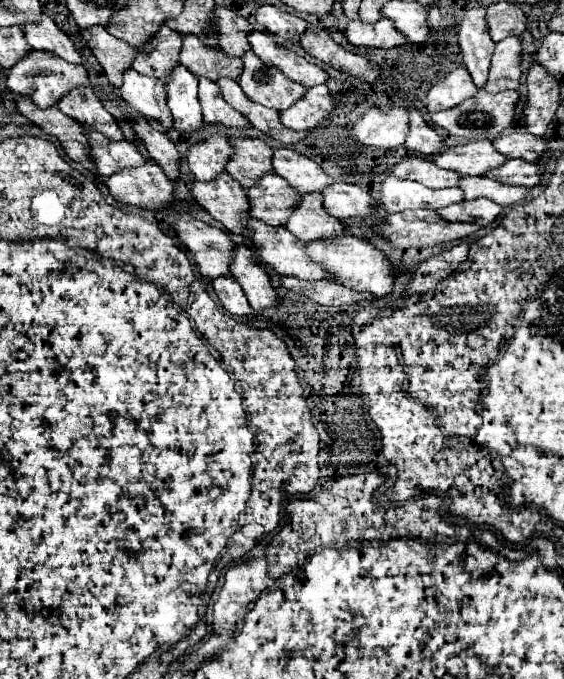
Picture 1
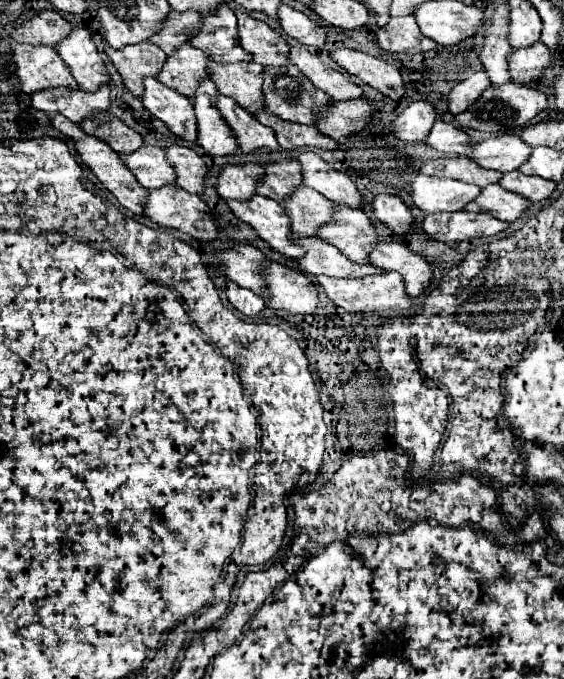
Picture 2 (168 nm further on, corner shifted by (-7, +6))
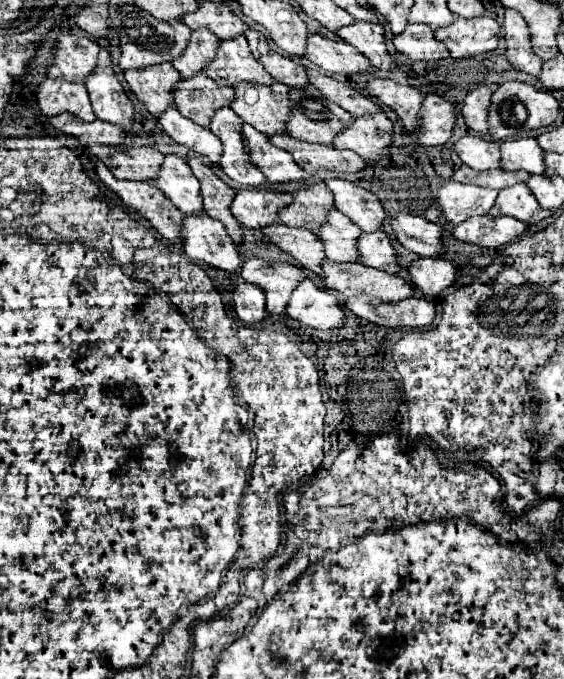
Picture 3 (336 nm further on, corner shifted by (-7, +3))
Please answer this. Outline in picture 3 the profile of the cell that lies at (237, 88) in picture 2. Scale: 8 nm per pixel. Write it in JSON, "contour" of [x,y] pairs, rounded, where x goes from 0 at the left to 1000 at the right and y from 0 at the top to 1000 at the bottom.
{"contour":[[[486,121],[482,127],[422,124],[418,144],[408,156],[436,183],[457,194],[479,200],[507,197],[507,180],[514,177],[514,130]]]}

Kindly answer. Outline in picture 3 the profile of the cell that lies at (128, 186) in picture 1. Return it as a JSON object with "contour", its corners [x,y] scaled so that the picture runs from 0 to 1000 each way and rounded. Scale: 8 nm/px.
{"contour":[[[365,315],[330,318],[323,333],[323,351],[326,371],[344,386],[362,386],[401,401],[426,398],[429,383],[394,327],[376,324]]]}

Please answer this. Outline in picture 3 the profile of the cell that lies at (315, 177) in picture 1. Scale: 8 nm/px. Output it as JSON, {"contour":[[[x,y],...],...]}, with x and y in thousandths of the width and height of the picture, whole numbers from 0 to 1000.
{"contour":[[[603,262],[578,265],[578,271],[592,283],[596,306],[613,315],[631,333],[638,333],[645,342],[677,339],[684,321],[681,303],[660,283]]]}

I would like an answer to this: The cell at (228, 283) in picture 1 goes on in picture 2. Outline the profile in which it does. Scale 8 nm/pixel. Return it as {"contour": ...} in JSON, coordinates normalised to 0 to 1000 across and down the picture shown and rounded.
{"contour":[[[415,417],[401,420],[401,437],[415,449],[415,455],[422,455],[436,467],[457,464],[472,449],[465,437],[457,437],[454,432],[447,432],[447,429],[433,426],[433,423],[422,423]]]}

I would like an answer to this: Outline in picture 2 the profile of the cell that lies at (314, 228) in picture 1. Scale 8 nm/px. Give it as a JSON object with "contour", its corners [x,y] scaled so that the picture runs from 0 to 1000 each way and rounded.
{"contour":[[[596,299],[589,325],[564,337],[564,349],[574,358],[599,364],[628,387],[652,387],[656,361],[670,358],[670,343],[649,314],[610,299]]]}

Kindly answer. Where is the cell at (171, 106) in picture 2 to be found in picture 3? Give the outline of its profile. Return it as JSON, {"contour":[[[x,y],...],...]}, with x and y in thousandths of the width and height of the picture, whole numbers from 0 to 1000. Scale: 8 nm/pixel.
{"contour":[[[298,159],[284,177],[287,191],[316,212],[333,215],[337,221],[365,230],[372,236],[372,242],[387,244],[390,233],[394,233],[394,209],[387,206],[387,200],[379,200],[369,189],[358,189],[344,180],[337,180],[333,174],[326,174],[312,159]]]}

